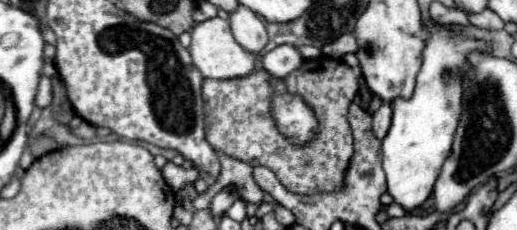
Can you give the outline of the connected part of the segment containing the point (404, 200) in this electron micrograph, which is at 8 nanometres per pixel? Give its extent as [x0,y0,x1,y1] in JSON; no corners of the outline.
[381,26,483,212]

